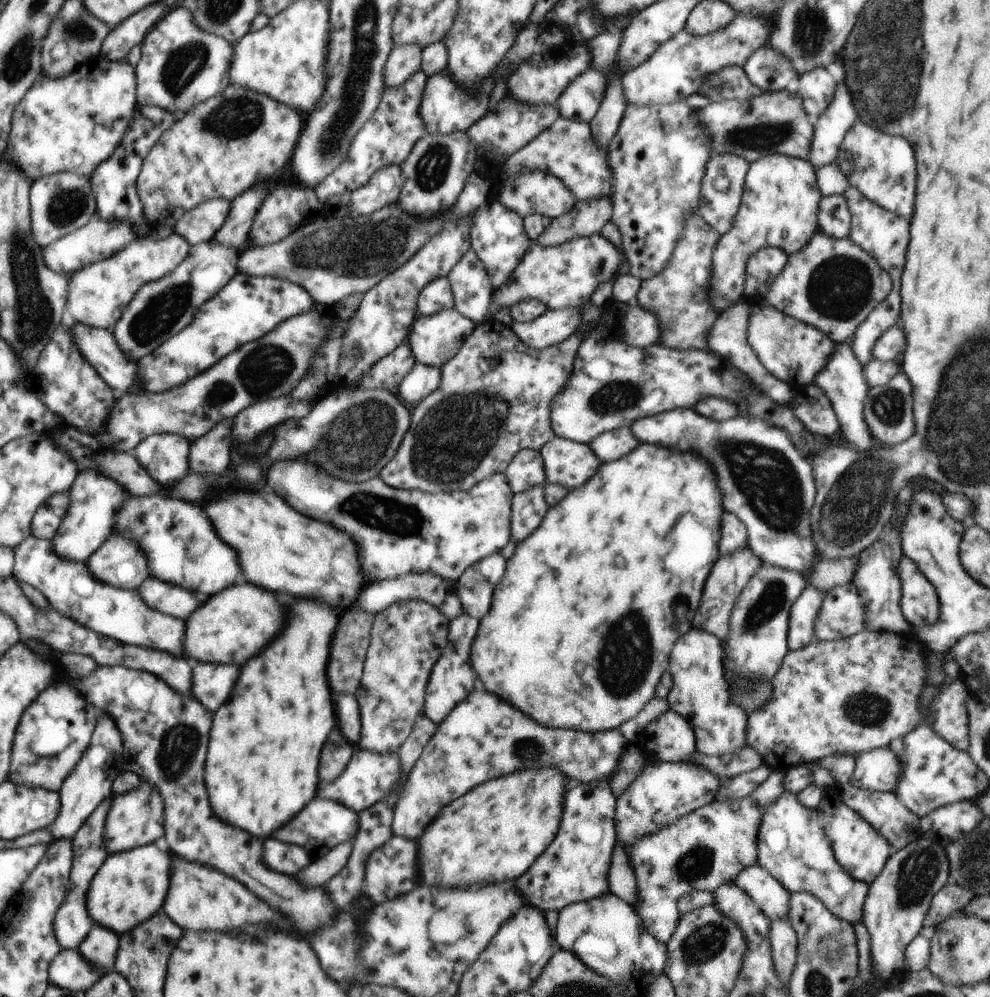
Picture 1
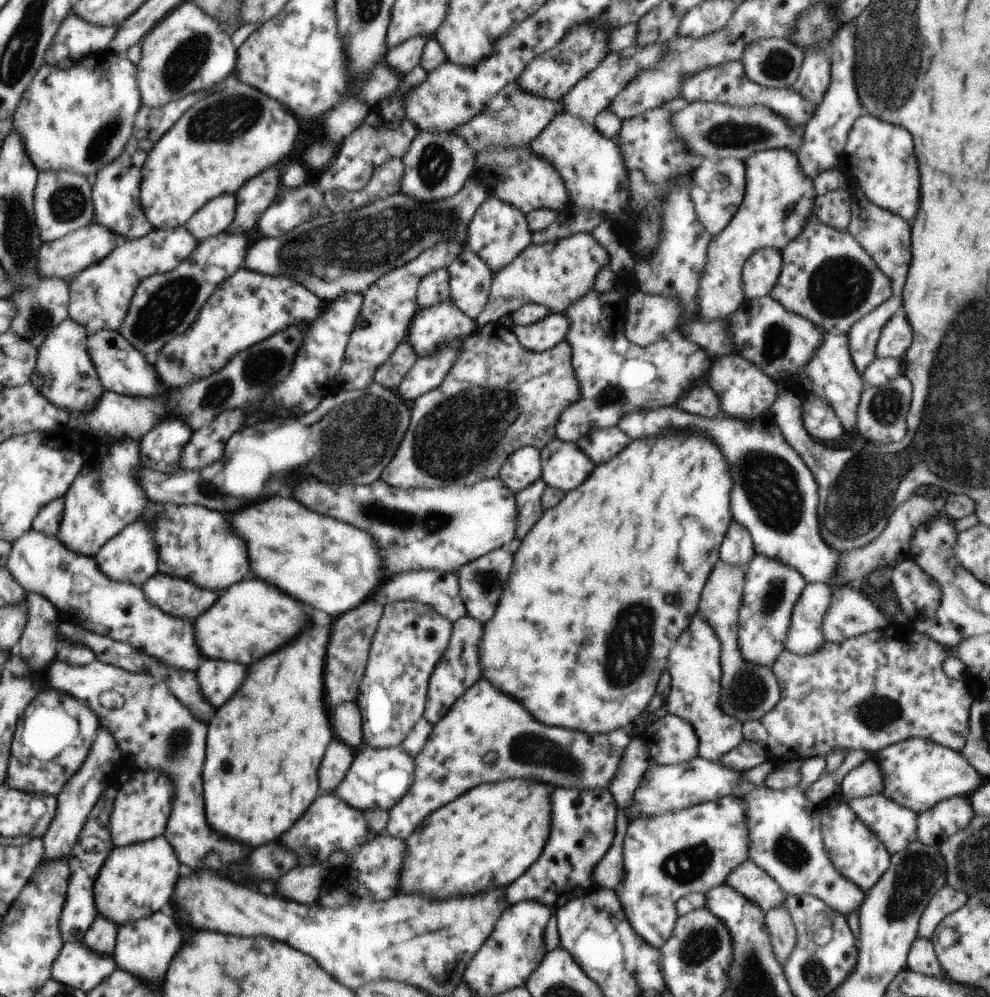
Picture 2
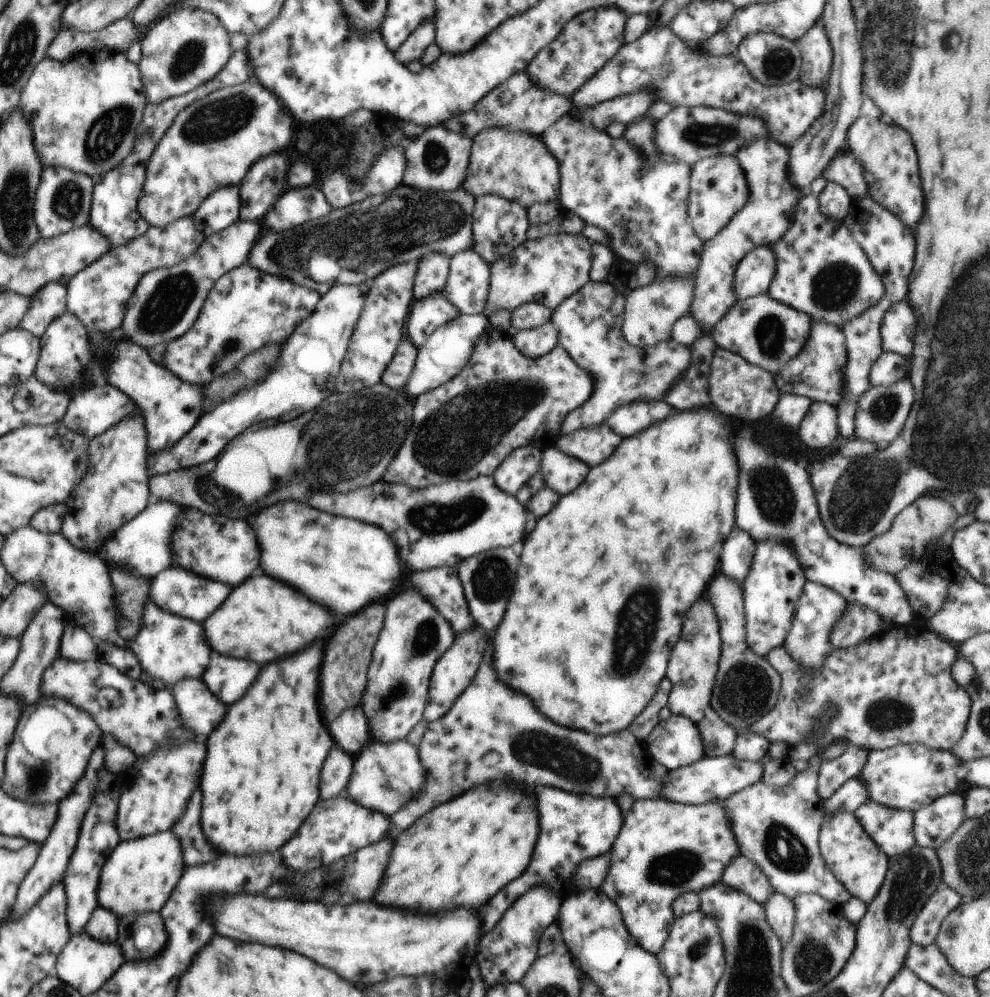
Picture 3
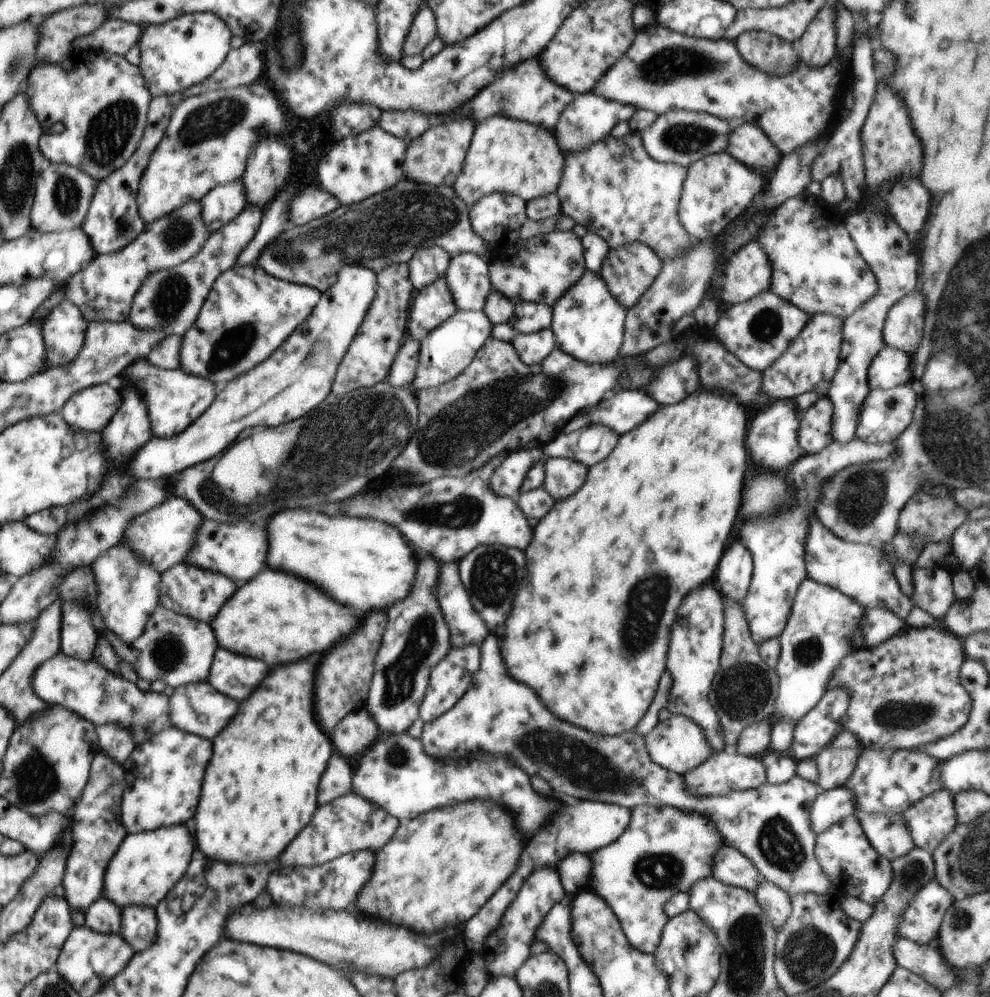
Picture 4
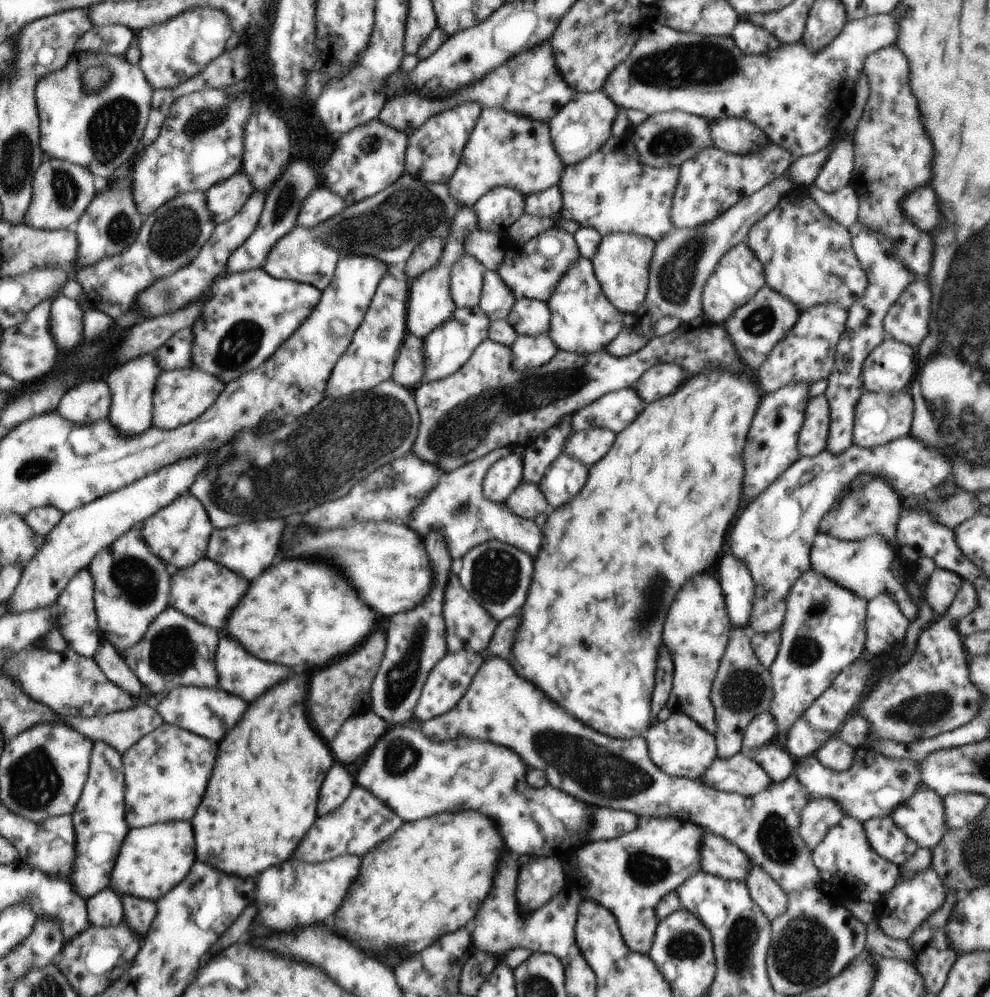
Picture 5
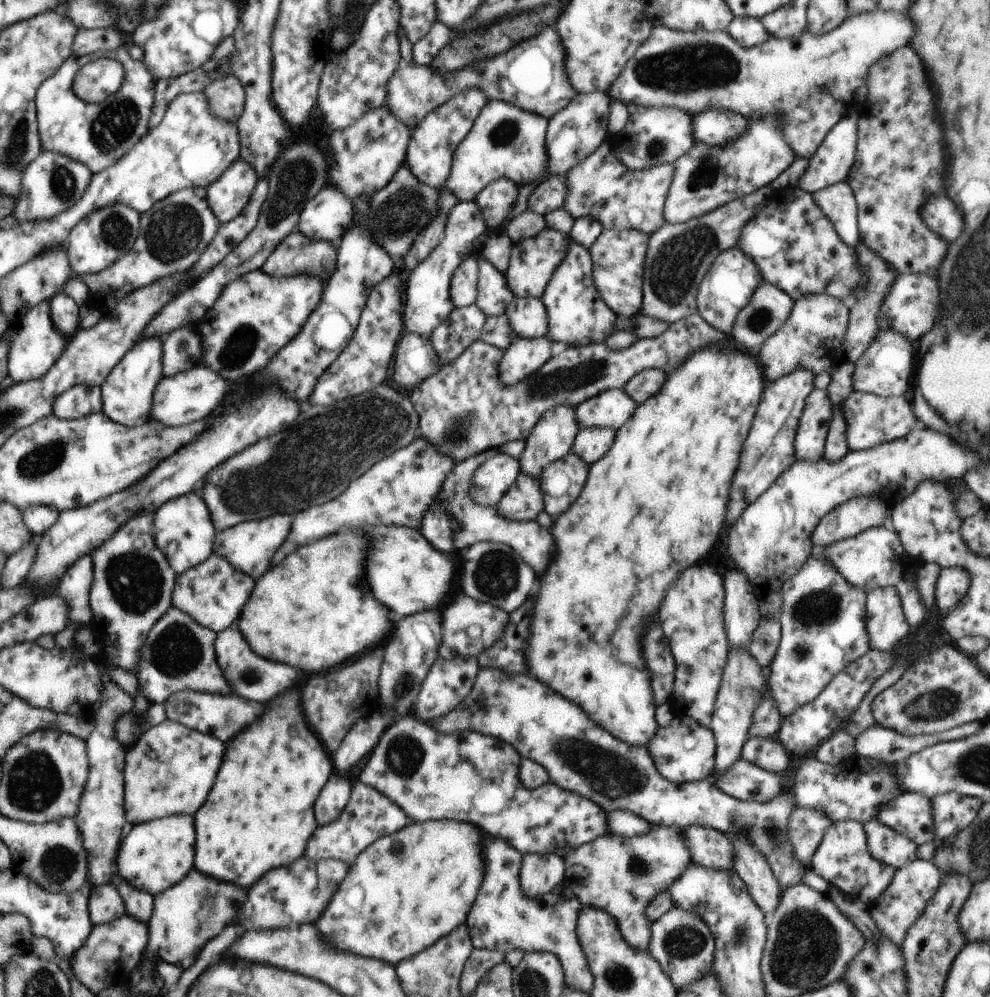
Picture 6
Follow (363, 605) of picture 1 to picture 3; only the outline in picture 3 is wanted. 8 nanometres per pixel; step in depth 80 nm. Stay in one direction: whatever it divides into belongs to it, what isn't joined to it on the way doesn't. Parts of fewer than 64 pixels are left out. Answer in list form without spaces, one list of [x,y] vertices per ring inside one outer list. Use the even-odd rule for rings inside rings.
[[[438,567],[424,572],[412,572],[404,586],[406,590],[416,588],[425,599],[451,624],[454,634],[469,631],[475,627],[470,618],[466,598],[462,592],[457,569],[452,567]]]

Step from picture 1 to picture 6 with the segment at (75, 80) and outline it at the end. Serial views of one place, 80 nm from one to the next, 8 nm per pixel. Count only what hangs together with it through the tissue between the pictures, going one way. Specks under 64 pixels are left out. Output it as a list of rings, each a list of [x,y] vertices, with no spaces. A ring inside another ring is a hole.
[[[120,47],[111,52],[94,52],[88,56],[72,54],[62,66],[52,75],[44,80],[35,94],[35,105],[37,110],[37,127],[44,151],[50,151],[59,155],[67,156],[69,159],[85,164],[93,174],[102,172],[116,164],[148,131],[148,123],[153,107],[155,95],[155,80],[148,72],[142,61],[135,61],[126,50]],[[112,58],[120,61],[125,70],[125,78],[118,92],[111,94],[99,103],[89,103],[75,96],[72,90],[75,74],[89,61]]]

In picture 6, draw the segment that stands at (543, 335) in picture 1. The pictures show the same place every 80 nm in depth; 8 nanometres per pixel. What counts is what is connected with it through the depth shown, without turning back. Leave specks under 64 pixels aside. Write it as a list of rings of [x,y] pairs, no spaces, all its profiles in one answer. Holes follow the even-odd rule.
[[[517,337],[505,350],[499,366],[499,379],[507,385],[535,373],[548,362],[552,354],[552,341],[546,337],[522,339]]]

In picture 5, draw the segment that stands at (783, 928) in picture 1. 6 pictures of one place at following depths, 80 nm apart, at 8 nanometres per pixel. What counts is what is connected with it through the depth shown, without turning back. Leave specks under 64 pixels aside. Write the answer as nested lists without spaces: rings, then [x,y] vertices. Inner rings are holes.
[[[751,864],[751,872],[745,882],[750,891],[752,900],[762,909],[769,921],[778,918],[783,912],[786,912],[788,897],[784,889],[763,869]]]

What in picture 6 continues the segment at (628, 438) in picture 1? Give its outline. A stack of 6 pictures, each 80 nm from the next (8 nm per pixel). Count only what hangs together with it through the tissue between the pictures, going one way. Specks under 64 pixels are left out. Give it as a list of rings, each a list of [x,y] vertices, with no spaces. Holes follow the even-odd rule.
[[[606,427],[580,428],[571,446],[571,452],[586,464],[600,460],[614,442],[614,430]]]

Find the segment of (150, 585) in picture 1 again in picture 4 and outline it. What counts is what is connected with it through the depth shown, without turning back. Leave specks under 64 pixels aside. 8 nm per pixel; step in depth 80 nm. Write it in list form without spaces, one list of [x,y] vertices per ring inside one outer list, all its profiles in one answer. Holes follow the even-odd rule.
[[[188,563],[174,565],[160,575],[159,597],[160,604],[175,613],[186,615],[194,620],[210,622],[222,604],[236,592],[236,586],[232,580],[226,576],[214,574],[214,572],[204,572],[200,568],[188,566]]]

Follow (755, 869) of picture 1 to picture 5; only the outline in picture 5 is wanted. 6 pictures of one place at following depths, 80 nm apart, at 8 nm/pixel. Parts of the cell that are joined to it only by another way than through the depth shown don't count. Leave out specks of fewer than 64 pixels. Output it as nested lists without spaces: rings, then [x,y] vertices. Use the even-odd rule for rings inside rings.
[[[705,832],[701,844],[701,870],[711,875],[744,883],[751,872],[751,860],[740,848],[720,835]]]

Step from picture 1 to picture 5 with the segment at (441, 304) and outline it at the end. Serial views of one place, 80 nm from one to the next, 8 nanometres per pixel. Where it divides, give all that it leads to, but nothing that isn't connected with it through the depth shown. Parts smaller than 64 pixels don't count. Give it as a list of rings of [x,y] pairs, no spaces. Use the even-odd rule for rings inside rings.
[[[438,236],[426,238],[411,252],[410,258],[404,263],[410,281],[417,279],[429,269],[435,267],[442,258],[444,240]]]

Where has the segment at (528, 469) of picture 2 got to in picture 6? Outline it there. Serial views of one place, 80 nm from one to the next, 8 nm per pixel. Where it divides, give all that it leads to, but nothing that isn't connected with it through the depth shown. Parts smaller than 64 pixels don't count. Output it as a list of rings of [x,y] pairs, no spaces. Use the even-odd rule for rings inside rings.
[[[500,453],[476,469],[472,479],[472,498],[482,506],[497,507],[506,491],[521,473],[519,459]]]

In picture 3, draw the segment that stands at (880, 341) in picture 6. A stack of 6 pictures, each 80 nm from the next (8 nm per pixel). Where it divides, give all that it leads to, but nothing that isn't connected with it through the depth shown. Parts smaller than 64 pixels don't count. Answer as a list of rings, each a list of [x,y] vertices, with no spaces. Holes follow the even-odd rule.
[[[882,351],[872,364],[869,381],[871,386],[890,386],[908,374],[906,358],[896,353]]]

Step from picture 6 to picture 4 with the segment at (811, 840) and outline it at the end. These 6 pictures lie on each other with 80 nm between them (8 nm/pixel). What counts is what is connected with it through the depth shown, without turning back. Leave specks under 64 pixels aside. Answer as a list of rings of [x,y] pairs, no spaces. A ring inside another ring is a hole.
[[[844,785],[829,791],[822,791],[813,802],[810,816],[817,836],[829,826],[839,823],[840,819],[857,815],[855,794]]]

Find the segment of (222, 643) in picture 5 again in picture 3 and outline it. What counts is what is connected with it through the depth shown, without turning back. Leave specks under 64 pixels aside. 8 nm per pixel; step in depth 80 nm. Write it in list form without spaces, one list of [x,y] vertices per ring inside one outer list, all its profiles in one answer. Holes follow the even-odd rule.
[[[212,652],[212,660],[200,679],[212,694],[216,692],[218,698],[224,700],[224,704],[232,704],[244,696],[258,672],[260,666],[256,662],[236,660]]]

